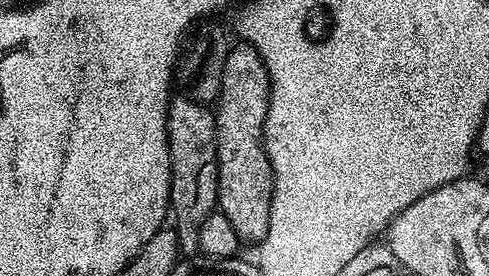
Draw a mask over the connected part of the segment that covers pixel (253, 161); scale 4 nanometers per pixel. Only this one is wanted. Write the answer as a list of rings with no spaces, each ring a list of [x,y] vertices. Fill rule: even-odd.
[[[238,43],[229,50],[223,65],[223,77],[214,109],[214,122],[218,128],[218,204],[220,212],[239,227],[258,225],[264,227],[270,218],[270,200],[274,190],[274,176],[266,147],[262,139],[262,128],[268,115],[270,102],[270,80],[268,71],[256,51],[256,47]]]

